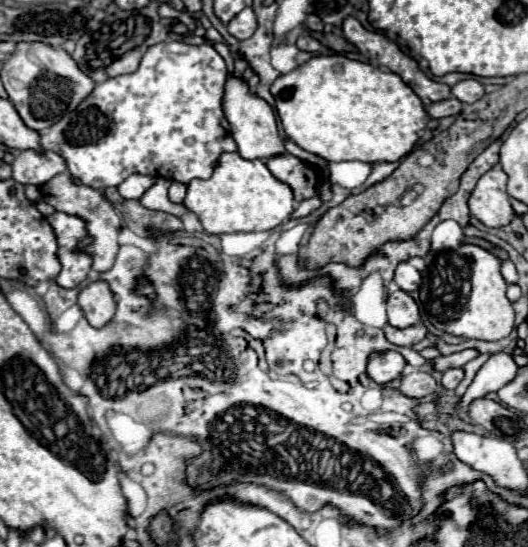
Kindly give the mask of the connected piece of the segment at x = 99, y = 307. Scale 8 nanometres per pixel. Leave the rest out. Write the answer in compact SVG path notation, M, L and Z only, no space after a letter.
M95 280L89 286L85 286L79 292L77 304L85 312L85 318L89 320L89 324L95 328L105 326L113 318L115 308L117 308L115 298L105 280Z

